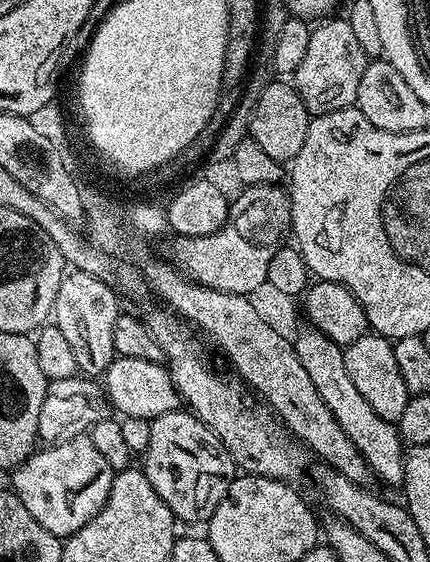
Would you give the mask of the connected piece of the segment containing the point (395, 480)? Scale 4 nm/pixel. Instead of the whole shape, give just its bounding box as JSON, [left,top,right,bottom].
[292,328,405,487]

